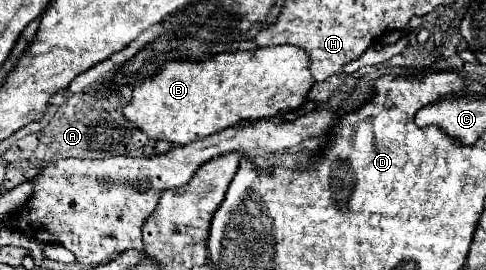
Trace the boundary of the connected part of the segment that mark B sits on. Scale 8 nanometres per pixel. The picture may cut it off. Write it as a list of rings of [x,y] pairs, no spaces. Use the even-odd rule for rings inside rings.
[[[277,45],[277,47],[267,47],[267,49],[255,49],[255,51],[221,53],[221,55],[213,57],[213,59],[207,59],[207,61],[167,61],[165,67],[163,67],[157,75],[153,75],[151,79],[145,79],[141,85],[137,85],[137,87],[133,89],[133,99],[131,99],[131,103],[123,109],[123,115],[125,115],[137,129],[141,129],[143,133],[147,133],[149,139],[155,139],[155,141],[171,141],[173,145],[187,145],[187,143],[191,143],[193,139],[207,137],[207,135],[211,135],[211,133],[215,133],[215,131],[221,131],[221,129],[231,127],[231,125],[237,125],[237,123],[241,123],[241,121],[271,119],[271,117],[275,117],[275,115],[283,115],[283,113],[287,113],[287,111],[295,111],[295,109],[299,109],[299,97],[297,97],[299,93],[297,93],[295,89],[289,89],[289,93],[287,93],[287,87],[305,85],[305,87],[307,87],[307,93],[309,93],[309,89],[313,87],[313,83],[315,83],[315,79],[313,79],[311,73],[309,73],[309,59],[307,59],[307,55],[305,55],[299,47],[293,47],[293,45]]]

